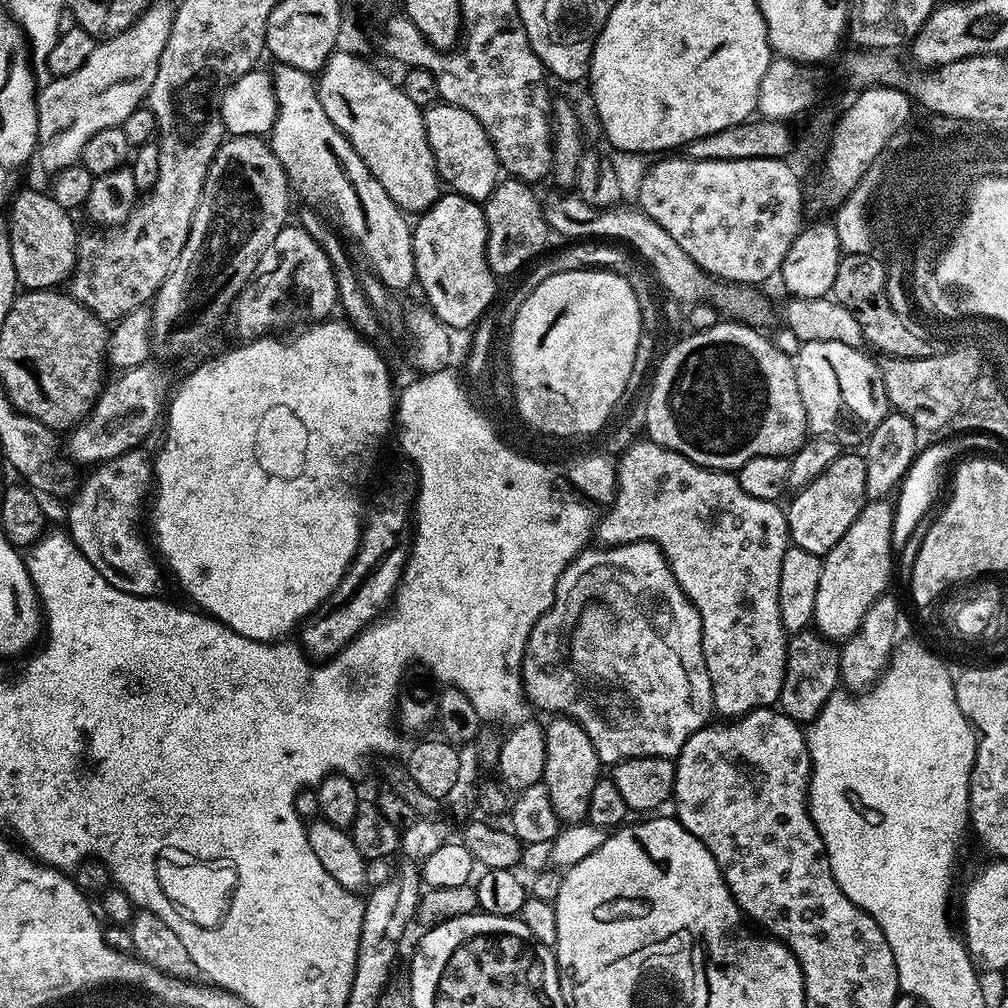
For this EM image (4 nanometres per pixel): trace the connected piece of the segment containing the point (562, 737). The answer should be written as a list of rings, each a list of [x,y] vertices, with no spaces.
[[[557,715],[544,724],[546,738],[546,766],[542,783],[550,790],[550,803],[554,806],[554,814],[565,825],[579,824],[588,815],[590,793],[602,778],[602,765],[594,750],[594,742],[590,742],[590,734],[576,720]]]

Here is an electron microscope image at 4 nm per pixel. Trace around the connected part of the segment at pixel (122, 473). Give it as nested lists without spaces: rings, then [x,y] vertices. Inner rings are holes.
[[[138,447],[118,458],[105,460],[103,464],[95,465],[85,480],[83,477],[70,500],[72,505],[68,508],[66,531],[76,543],[77,550],[91,562],[98,574],[102,574],[102,578],[106,578],[106,582],[110,582],[110,586],[135,596],[156,596],[164,584],[165,573],[146,536],[144,541],[143,534],[136,529],[140,524],[140,511],[143,508],[145,511],[146,501],[154,488],[154,464],[144,451],[143,447]]]

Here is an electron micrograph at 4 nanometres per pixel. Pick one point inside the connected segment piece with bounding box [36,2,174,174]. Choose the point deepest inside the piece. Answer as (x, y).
(115, 80)

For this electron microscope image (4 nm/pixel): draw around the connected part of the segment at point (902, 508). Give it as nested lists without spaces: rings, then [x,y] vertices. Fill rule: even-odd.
[[[960,434],[957,440],[940,440],[937,444],[921,447],[916,461],[910,466],[903,484],[898,489],[898,495],[894,500],[894,522],[892,523],[892,547],[900,550],[908,544],[908,539],[916,532],[916,527],[920,523],[925,523],[924,515],[932,508],[932,503],[940,496],[940,487],[945,487],[946,477],[950,469],[961,458],[969,454],[976,454],[983,446],[983,435],[980,434]],[[982,436],[982,437],[980,437]],[[897,499],[897,500],[896,500]],[[924,520],[924,521],[923,521]]]

